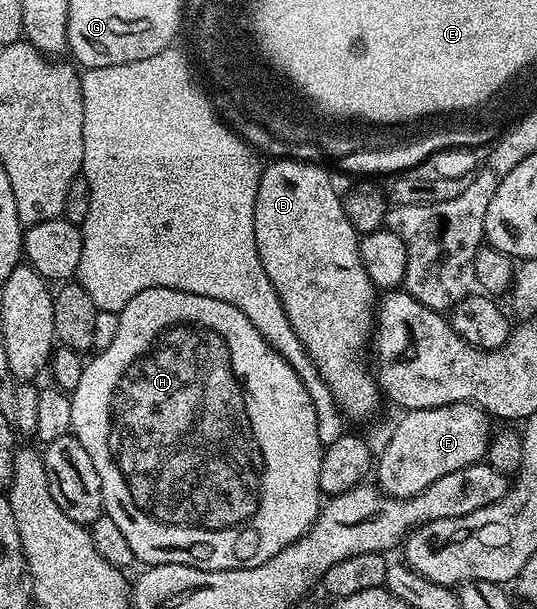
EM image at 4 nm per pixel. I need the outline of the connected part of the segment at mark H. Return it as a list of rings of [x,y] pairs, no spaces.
[[[148,288],[132,296],[117,318],[118,327],[110,343],[91,362],[89,359],[85,363],[84,376],[80,376],[80,384],[76,384],[70,394],[70,428],[80,444],[84,444],[84,452],[92,456],[92,464],[96,464],[105,517],[112,519],[120,532],[124,532],[128,548],[132,548],[135,559],[142,564],[179,562],[201,570],[243,570],[264,564],[276,552],[283,550],[292,541],[292,536],[305,534],[320,513],[318,473],[324,447],[318,413],[306,385],[266,341],[252,320],[248,320],[238,306],[224,300],[212,300],[208,296],[196,296],[172,288]]]

